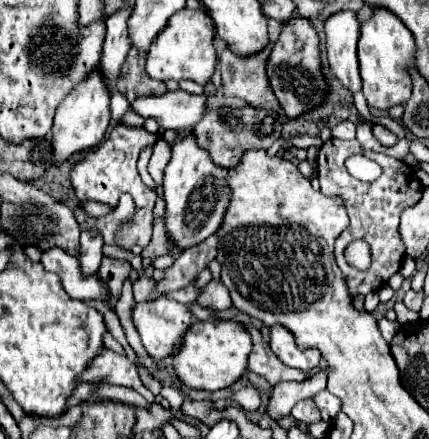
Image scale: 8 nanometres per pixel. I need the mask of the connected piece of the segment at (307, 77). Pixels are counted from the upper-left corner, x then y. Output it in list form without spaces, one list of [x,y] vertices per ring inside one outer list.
[[[294,16],[282,24],[282,32],[266,62],[270,88],[272,88],[274,96],[278,98],[280,106],[284,108],[286,116],[290,116],[290,118],[318,106],[324,100],[324,94],[328,92],[324,76],[320,72],[320,46],[318,44],[320,44],[320,40],[318,40],[318,34],[312,28],[310,20],[306,20],[302,16]]]

